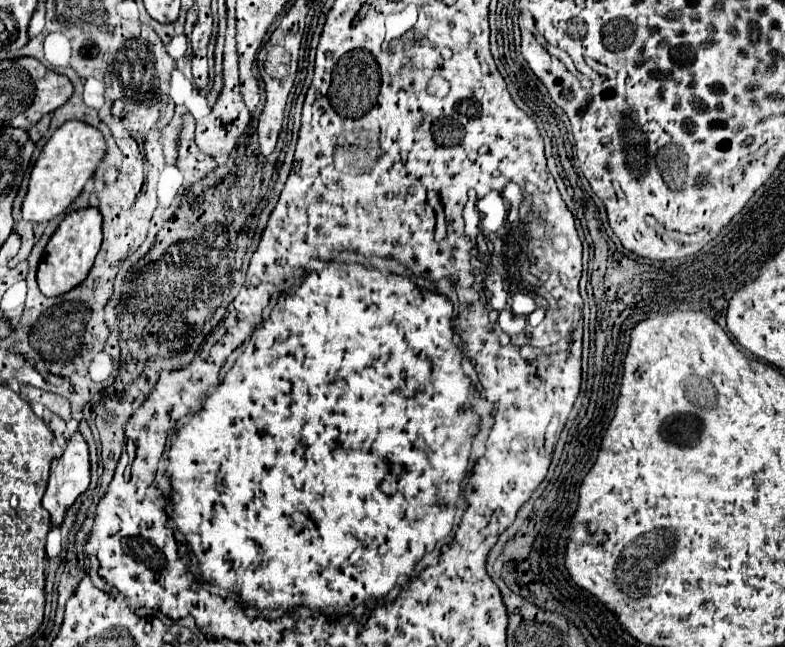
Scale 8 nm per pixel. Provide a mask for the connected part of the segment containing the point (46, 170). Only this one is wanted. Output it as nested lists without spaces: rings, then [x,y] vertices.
[[[65,121],[45,143],[41,155],[37,157],[29,189],[23,199],[23,219],[27,221],[51,221],[57,215],[65,213],[65,209],[73,203],[73,199],[83,191],[87,179],[95,173],[99,161],[105,153],[105,139],[99,129],[91,127],[83,121]]]

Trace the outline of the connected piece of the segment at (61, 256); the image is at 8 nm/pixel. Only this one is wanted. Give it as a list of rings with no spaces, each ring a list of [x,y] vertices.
[[[83,207],[83,209],[69,211],[65,215],[61,225],[49,239],[45,253],[39,261],[37,283],[39,283],[39,289],[43,295],[57,297],[61,293],[67,293],[87,277],[87,273],[95,261],[95,255],[101,247],[101,239],[103,239],[101,223],[103,223],[103,217],[97,207]]]

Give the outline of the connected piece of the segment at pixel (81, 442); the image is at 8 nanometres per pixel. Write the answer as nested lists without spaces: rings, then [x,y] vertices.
[[[81,433],[69,437],[61,457],[51,463],[51,477],[43,495],[43,507],[51,513],[51,523],[61,525],[65,511],[89,487],[89,449]]]

